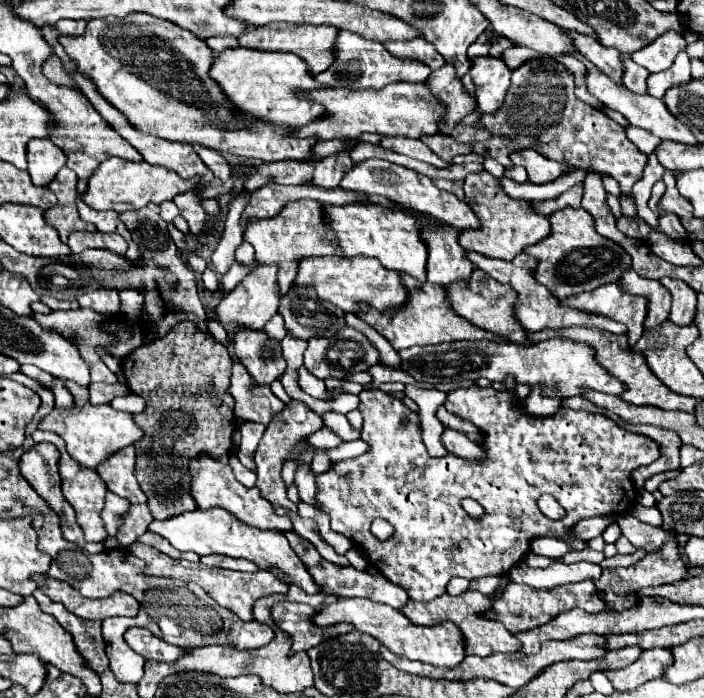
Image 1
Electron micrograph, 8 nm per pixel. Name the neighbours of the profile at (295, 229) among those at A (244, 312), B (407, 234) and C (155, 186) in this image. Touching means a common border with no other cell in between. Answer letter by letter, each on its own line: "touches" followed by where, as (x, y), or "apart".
A: touches (276, 273)
B: touches (332, 231)
C: apart

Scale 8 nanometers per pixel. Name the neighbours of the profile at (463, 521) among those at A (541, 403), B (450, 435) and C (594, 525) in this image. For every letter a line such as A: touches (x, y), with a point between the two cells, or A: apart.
A: touches (538, 415)
B: touches (470, 458)
C: touches (582, 519)

